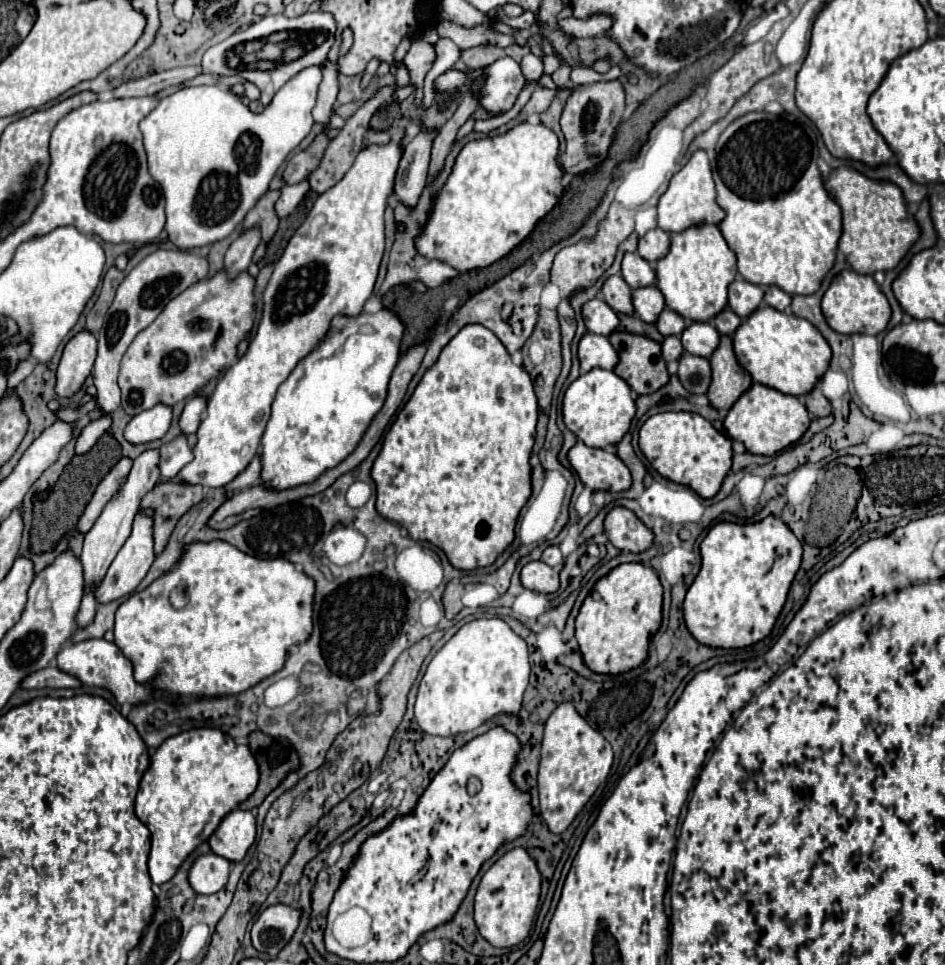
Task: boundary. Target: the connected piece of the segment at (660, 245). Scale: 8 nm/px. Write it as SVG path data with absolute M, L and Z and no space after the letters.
M660 228L648 230L646 236L638 242L638 252L646 262L656 266L656 262L670 252L670 234Z

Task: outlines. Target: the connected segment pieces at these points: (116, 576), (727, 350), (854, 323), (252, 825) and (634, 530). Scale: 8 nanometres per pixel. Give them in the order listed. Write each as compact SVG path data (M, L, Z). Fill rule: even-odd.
M144 510L144 512L138 512L138 518L134 520L134 530L132 530L130 538L126 540L126 546L122 546L122 550L118 552L118 556L112 562L106 578L102 580L102 586L98 586L98 590L96 590L98 602L112 602L116 598L122 598L122 596L134 592L134 588L146 576L148 568L152 566L152 562L156 558L152 544L154 544L152 542L152 512Z
M722 336L718 350L710 358L710 364L712 384L706 396L716 410L730 410L752 386L752 376L736 360L730 336Z
M842 270L832 280L830 288L826 290L826 294L822 298L822 312L824 312L830 328L840 332L840 334L860 332L860 334L876 336L882 330L886 330L886 326L892 318L890 304L888 304L886 296L882 294L880 286L876 284L876 280L872 276L864 276L864 274L850 272L850 270Z
M232 810L210 836L208 844L214 854L230 862L244 860L256 840L256 818L248 810Z
M614 508L604 522L608 540L624 552L640 554L654 542L654 532L628 508Z

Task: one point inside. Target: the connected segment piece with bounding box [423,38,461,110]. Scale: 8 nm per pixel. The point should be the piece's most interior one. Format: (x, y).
(447, 53)

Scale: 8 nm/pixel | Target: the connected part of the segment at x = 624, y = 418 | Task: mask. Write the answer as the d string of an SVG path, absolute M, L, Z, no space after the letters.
M594 368L568 386L562 412L566 426L580 442L592 448L606 448L610 444L618 444L630 430L632 418L636 416L636 402L626 380L618 378L618 374L612 370Z

